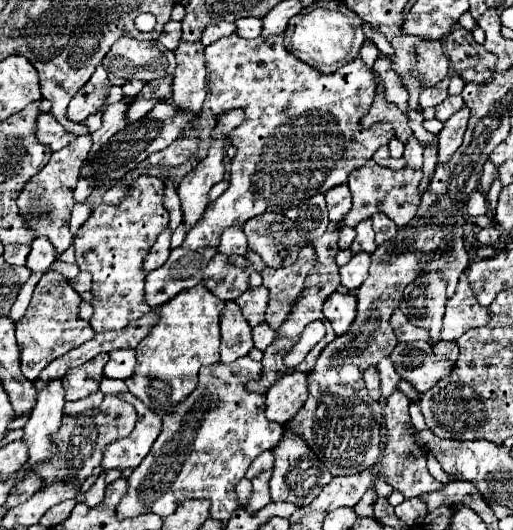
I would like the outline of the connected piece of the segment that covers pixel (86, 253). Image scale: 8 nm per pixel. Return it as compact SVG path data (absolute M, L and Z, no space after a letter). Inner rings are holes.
M140 175L132 181L130 185L130 193L124 197L124 207L118 205L106 205L100 203L92 209L88 221L80 227L78 235L74 237L74 247L76 247L76 263L82 271L90 271L92 273L92 307L94 313L90 317L90 325L96 333L100 331L110 331L110 329L122 329L126 327L130 321L142 317L144 313L150 311L150 307L144 301L144 271L142 271L142 261L146 257L146 253L150 251L150 247L154 245L154 241L158 239L158 233L162 233L162 229L166 229L168 225L168 213L162 205L162 197L164 197L164 185L162 179L152 177L152 175Z

